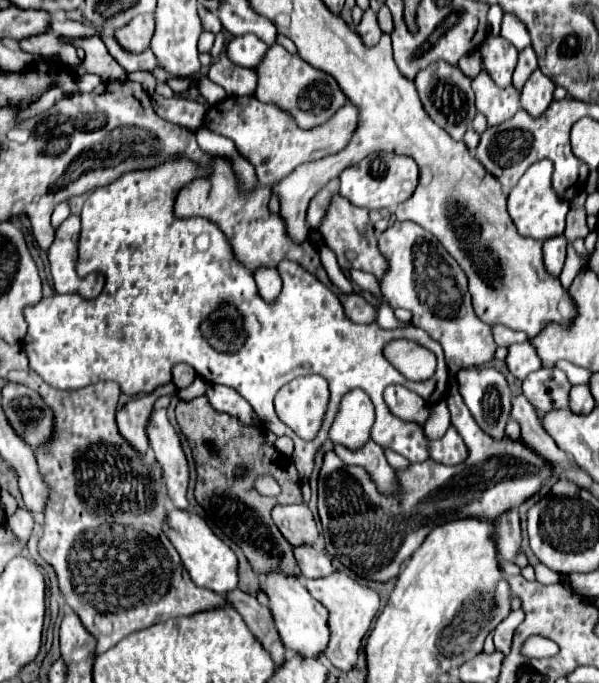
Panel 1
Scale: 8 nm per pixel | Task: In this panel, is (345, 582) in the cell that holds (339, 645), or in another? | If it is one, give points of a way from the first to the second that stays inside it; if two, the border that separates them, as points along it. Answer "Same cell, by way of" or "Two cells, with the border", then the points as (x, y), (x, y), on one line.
Same cell, by way of (346, 615)

